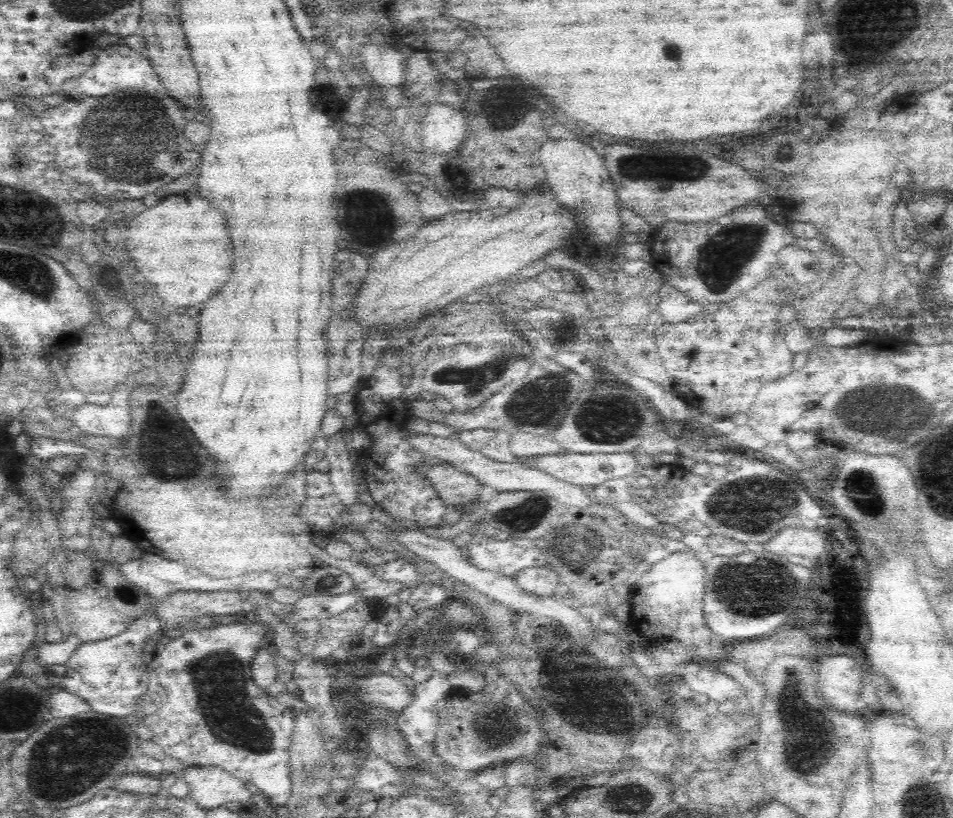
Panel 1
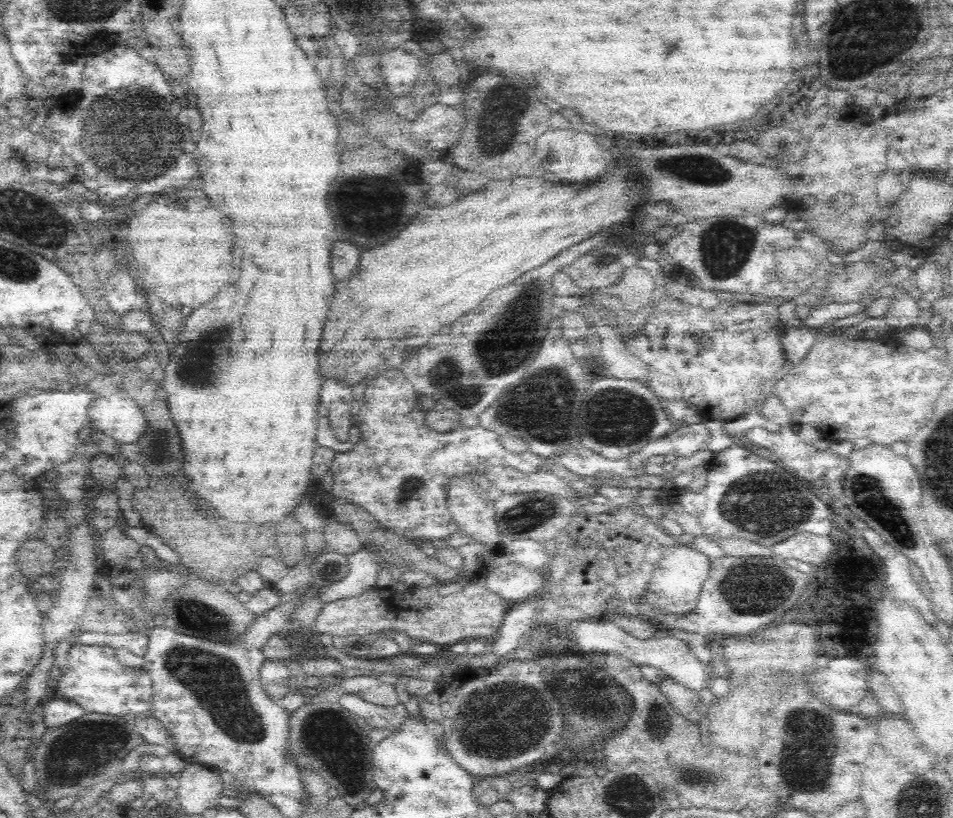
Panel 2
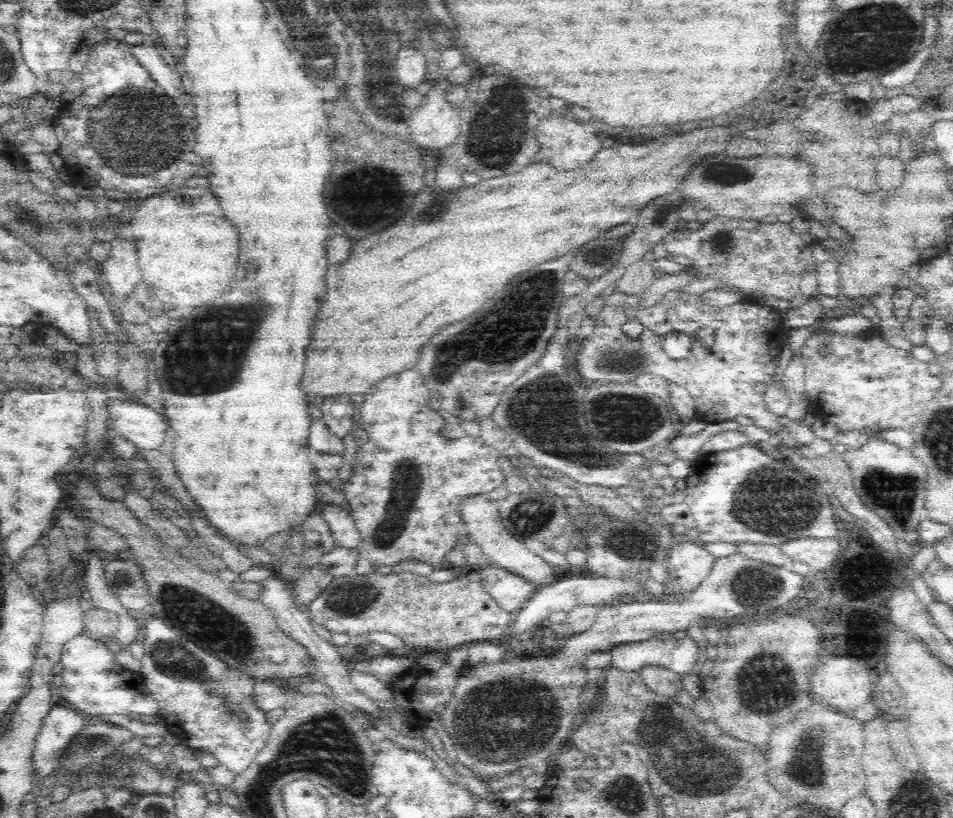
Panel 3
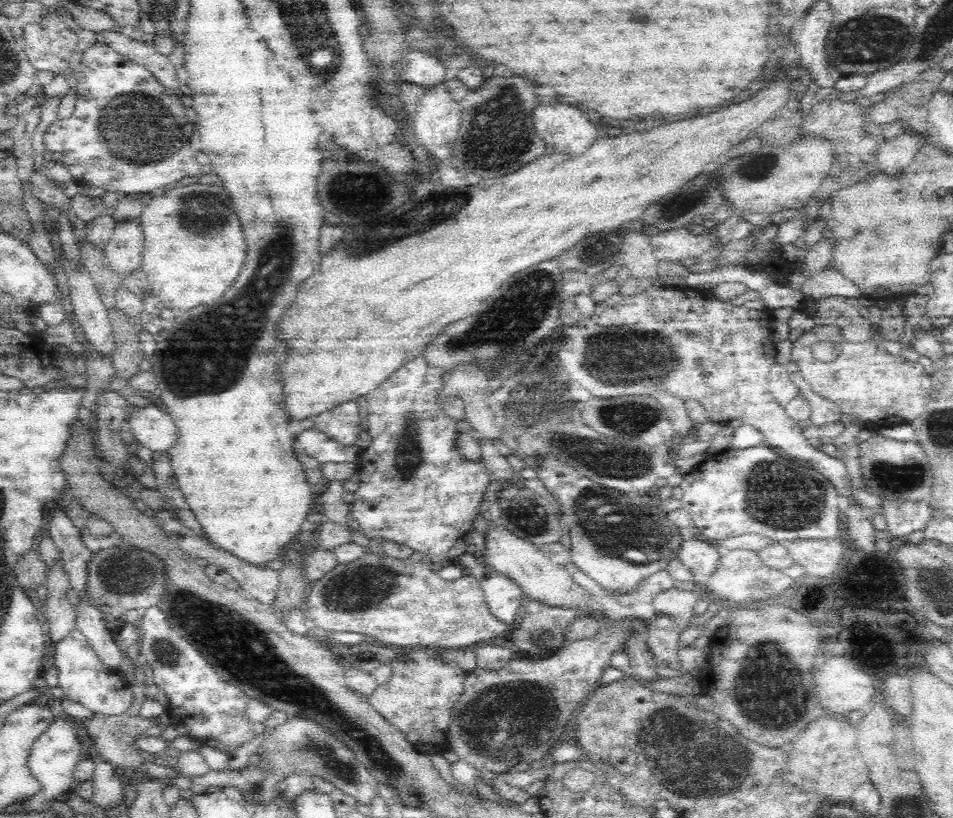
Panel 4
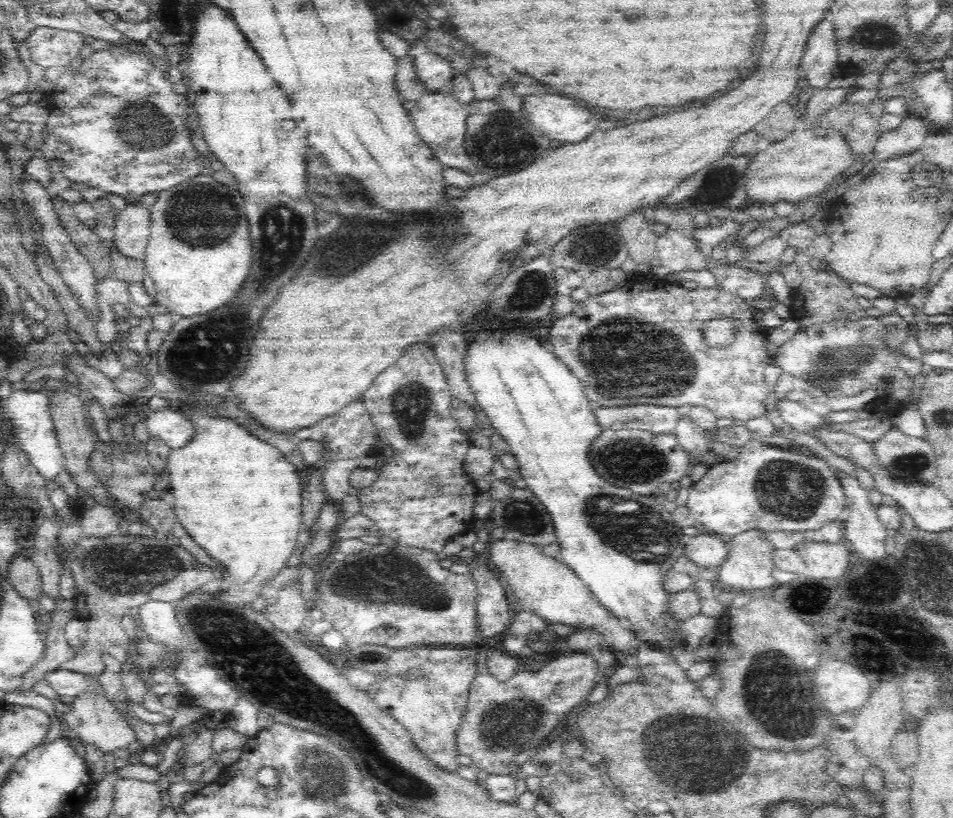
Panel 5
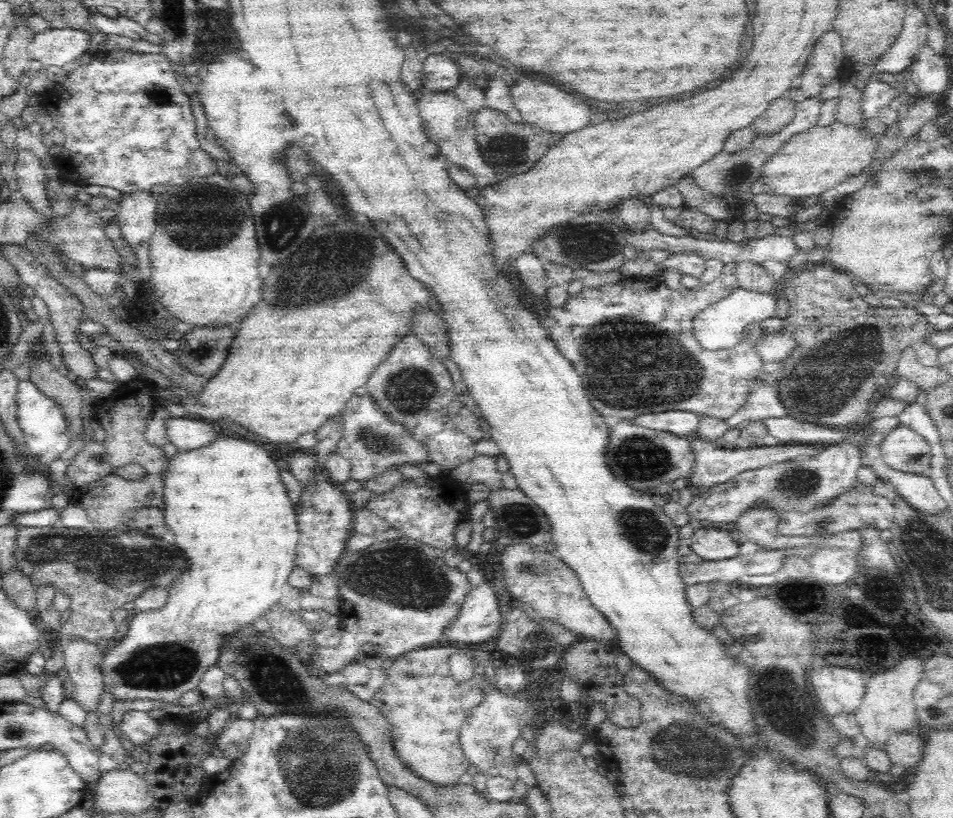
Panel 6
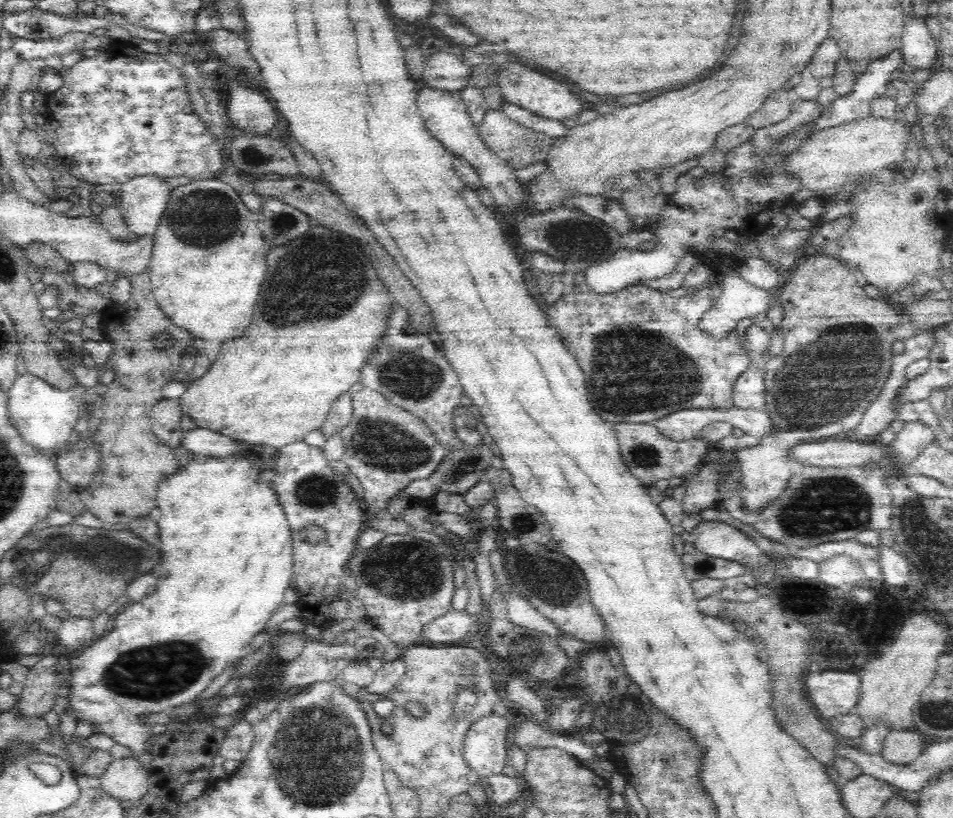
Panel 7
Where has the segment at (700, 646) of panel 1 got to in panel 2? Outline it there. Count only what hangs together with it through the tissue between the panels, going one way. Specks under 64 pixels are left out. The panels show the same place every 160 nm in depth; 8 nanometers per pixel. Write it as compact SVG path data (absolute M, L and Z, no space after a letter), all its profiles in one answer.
M675 544L672 548L666 548L650 576L650 584L644 596L646 603L661 614L675 618L686 618L694 614L701 588L709 577L708 566L710 566L708 557L688 545Z

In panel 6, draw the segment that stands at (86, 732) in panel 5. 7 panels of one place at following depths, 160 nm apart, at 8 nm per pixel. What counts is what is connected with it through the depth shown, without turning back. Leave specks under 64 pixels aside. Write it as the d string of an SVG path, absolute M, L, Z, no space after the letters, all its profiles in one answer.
M60 639L64 647L64 670L74 684L71 699L77 702L88 714L97 712L104 687L102 675L102 650L86 640Z

